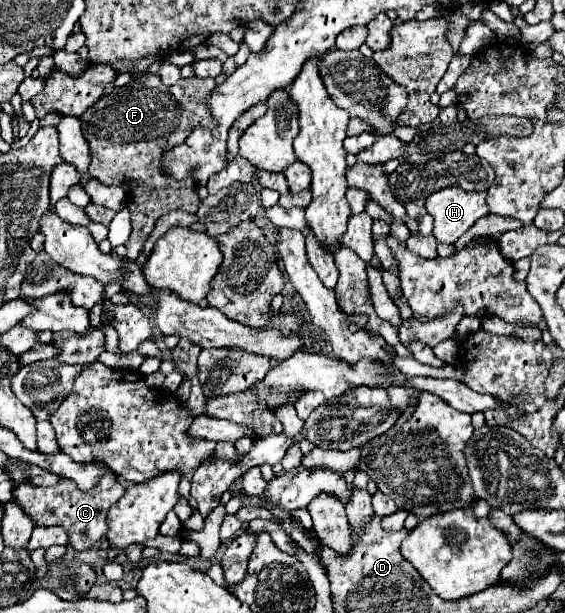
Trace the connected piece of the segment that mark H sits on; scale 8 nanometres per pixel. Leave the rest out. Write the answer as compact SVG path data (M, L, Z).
M446 187L426 199L426 211L434 217L434 237L438 243L454 243L476 219L488 215L486 193Z

